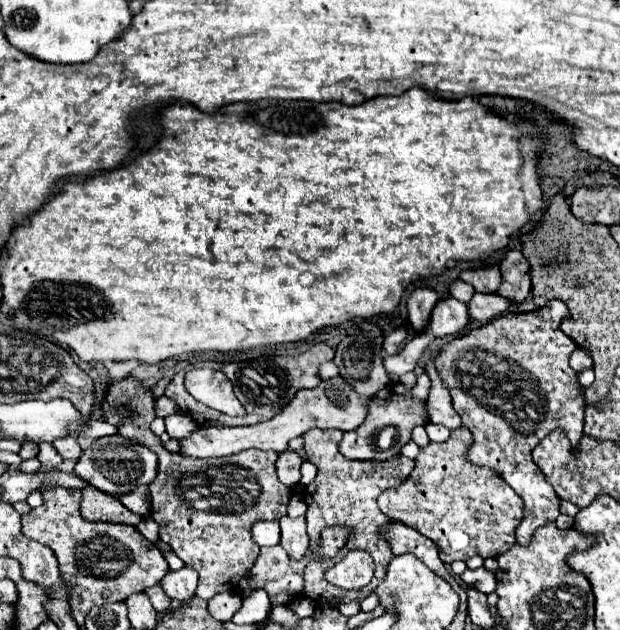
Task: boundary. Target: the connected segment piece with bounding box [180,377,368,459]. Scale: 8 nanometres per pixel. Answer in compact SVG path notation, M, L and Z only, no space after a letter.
M332 377L328 381L322 381L314 389L300 389L294 399L278 413L278 417L272 417L270 421L250 425L250 427L200 427L196 433L192 433L188 439L180 441L182 455L188 457L222 457L240 453L244 449L262 449L262 451L286 451L286 445L290 439L304 435L312 427L320 429L340 429L340 431L354 431L358 425L362 425L366 417L366 405L368 401L358 397L354 389L342 379Z

